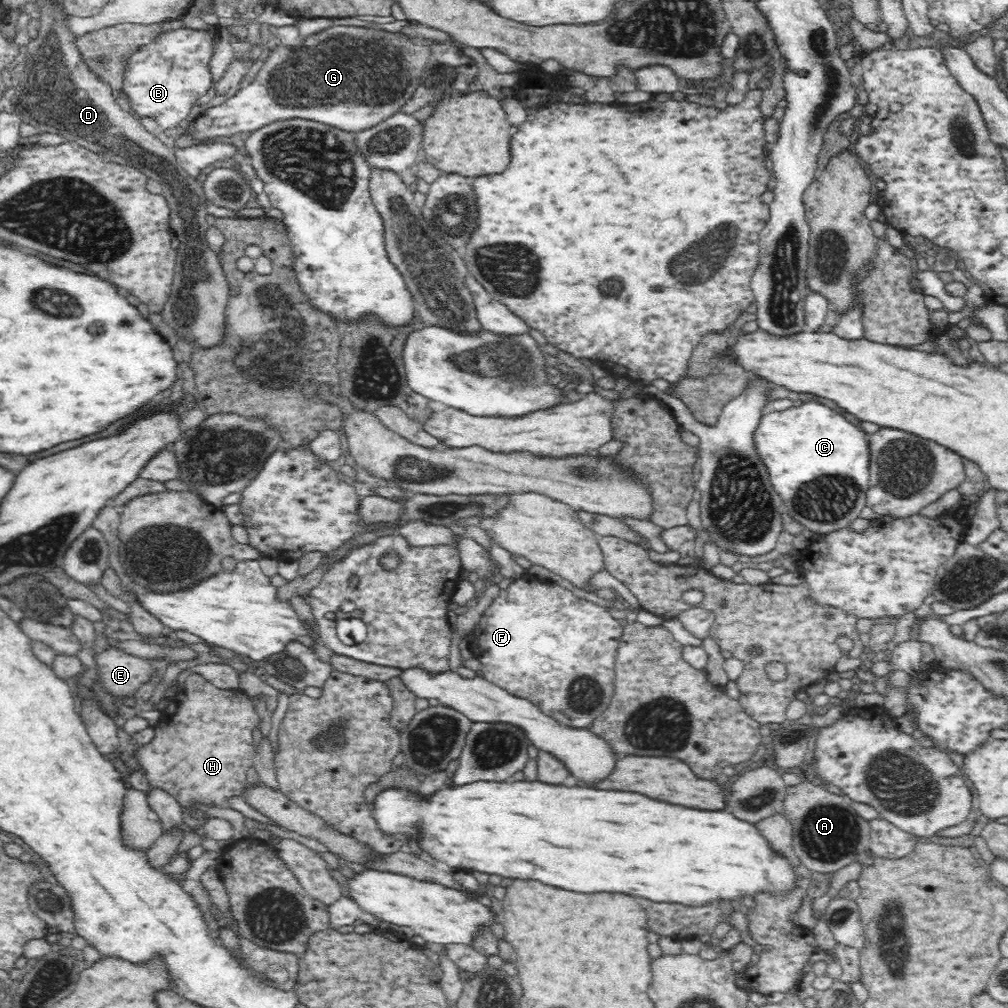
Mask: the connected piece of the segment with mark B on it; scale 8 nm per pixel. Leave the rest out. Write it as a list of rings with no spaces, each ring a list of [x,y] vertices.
[[[186,27],[162,32],[150,44],[142,46],[138,52],[130,56],[123,80],[123,92],[131,105],[131,112],[139,118],[146,118],[146,116],[154,118],[159,131],[178,126],[189,115],[196,100],[204,96],[213,86],[209,64],[214,54],[214,46],[216,46],[214,31]]]

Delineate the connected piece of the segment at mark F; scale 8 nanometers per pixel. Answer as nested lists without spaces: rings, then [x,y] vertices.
[[[520,578],[513,581],[508,588],[504,588],[482,614],[480,622],[478,622],[478,625],[472,632],[471,651],[474,653],[473,656],[482,663],[481,677],[484,680],[505,689],[510,695],[534,703],[546,716],[551,716],[560,724],[586,729],[604,710],[606,710],[606,708],[608,708],[608,706],[610,706],[610,702],[612,702],[615,696],[614,660],[617,658],[623,633],[622,624],[616,620],[616,618],[612,618],[606,608],[596,606],[596,604],[592,604],[592,602],[588,602],[588,600],[584,598],[578,598],[574,593],[557,584],[546,582],[545,580],[528,581]]]

